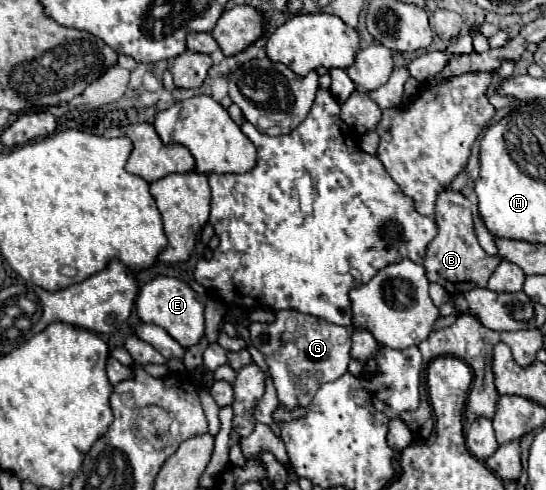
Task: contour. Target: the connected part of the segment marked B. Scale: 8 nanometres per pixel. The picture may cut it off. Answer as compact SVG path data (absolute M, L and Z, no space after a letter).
M445 189L437 195L435 205L435 223L437 223L437 235L427 247L427 255L423 261L423 267L427 271L427 279L431 283L439 283L449 293L449 283L457 285L459 291L465 291L467 287L485 287L487 279L495 271L495 267L501 263L501 257L489 255L483 251L483 247L477 241L477 235L473 231L473 203L461 195L459 191Z

